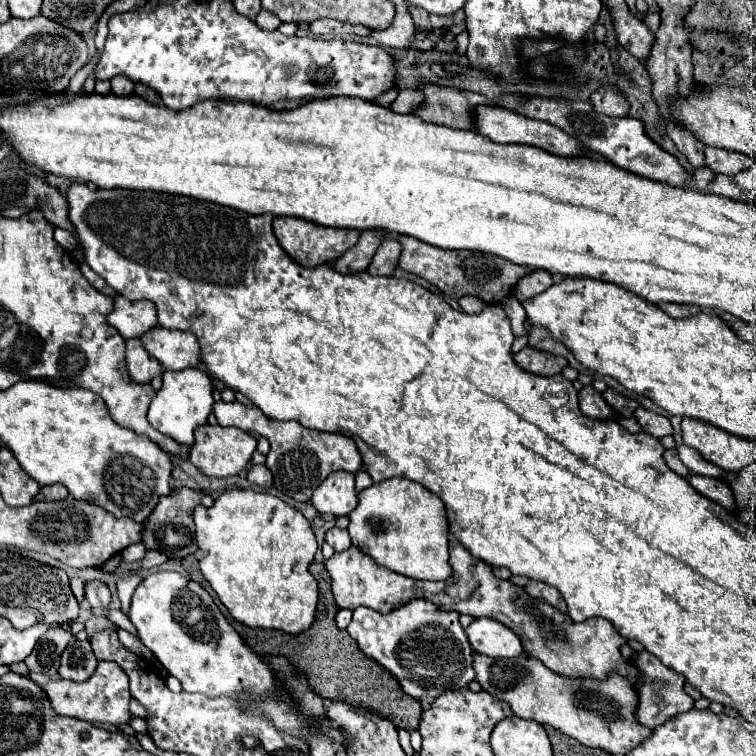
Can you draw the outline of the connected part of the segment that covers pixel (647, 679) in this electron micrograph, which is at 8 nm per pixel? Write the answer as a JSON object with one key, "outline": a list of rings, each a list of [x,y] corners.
{"outline":[[[646,650],[636,654],[634,664],[640,670],[640,680],[636,680],[636,690],[640,694],[640,710],[636,712],[636,716],[638,716],[640,724],[644,724],[648,728],[656,728],[656,726],[664,724],[666,720],[670,720],[672,716],[676,716],[680,712],[688,712],[694,706],[694,700],[684,692],[686,678],[682,674],[674,672],[672,668],[666,668],[656,656],[652,656]]]}

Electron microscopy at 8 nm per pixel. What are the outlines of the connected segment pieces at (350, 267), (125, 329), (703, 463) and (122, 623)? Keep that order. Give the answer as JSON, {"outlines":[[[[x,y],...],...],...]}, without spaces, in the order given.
{"outlines":[[[[362,232],[360,240],[348,250],[344,252],[344,256],[340,256],[332,268],[340,274],[354,274],[354,272],[364,272],[368,268],[368,264],[372,262],[374,252],[378,250],[380,238],[386,232]]],[[[124,296],[114,298],[114,310],[108,314],[108,322],[124,336],[124,340],[138,338],[148,328],[158,326],[156,306],[150,300],[124,300]]],[[[680,446],[678,448],[680,452],[680,458],[682,462],[696,474],[702,474],[702,476],[712,476],[712,478],[720,478],[722,476],[722,470],[716,466],[716,464],[710,464],[708,460],[704,460],[696,450],[692,450],[690,446]]],[[[108,609],[106,613],[107,618],[119,628],[132,632],[136,637],[138,633],[134,625],[130,622],[128,617],[124,615],[119,609]]]]}

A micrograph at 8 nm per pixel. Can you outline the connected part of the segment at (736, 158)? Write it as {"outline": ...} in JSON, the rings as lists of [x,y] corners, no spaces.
{"outline":[[[706,148],[706,166],[714,174],[738,174],[752,164],[752,156],[744,156],[742,152],[730,152],[722,148]]]}

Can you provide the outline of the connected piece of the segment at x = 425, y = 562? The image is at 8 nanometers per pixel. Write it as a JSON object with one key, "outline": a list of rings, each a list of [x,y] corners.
{"outline":[[[390,478],[362,490],[358,500],[348,526],[352,546],[360,548],[380,566],[408,578],[438,582],[452,574],[448,564],[450,528],[444,502],[436,494],[408,478]]]}

